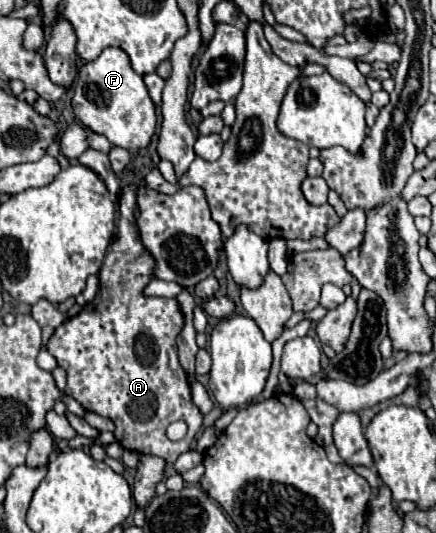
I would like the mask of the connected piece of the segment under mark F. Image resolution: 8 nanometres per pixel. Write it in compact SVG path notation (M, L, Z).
M105 48L97 60L87 62L79 70L71 104L73 104L75 116L81 120L81 124L85 124L87 128L91 128L97 134L103 134L113 146L125 148L127 152L139 152L139 150L147 148L151 142L151 136L155 134L155 128L157 128L157 110L147 92L147 86L145 86L143 78L131 68L129 56L121 48Z

